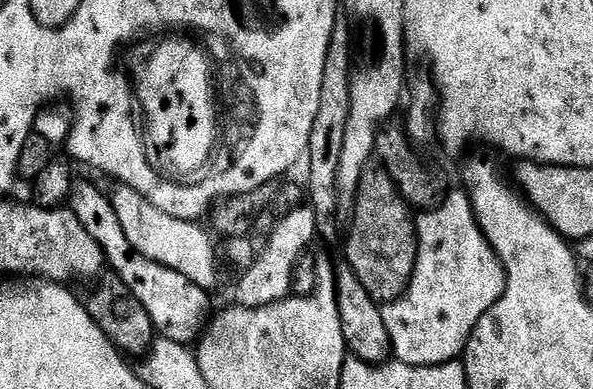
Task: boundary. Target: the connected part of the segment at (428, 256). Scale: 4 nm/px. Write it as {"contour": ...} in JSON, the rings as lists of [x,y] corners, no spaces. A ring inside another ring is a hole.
{"contour":[[[464,191],[458,193],[444,194],[440,205],[422,212],[416,218],[417,223],[417,258],[415,259],[415,271],[411,275],[409,285],[405,289],[405,293],[399,299],[394,301],[386,301],[381,305],[381,314],[383,315],[383,323],[387,323],[387,331],[391,334],[391,343],[393,344],[393,357],[398,361],[407,363],[408,365],[442,365],[448,361],[456,361],[465,352],[465,344],[469,342],[471,331],[475,331],[475,327],[479,323],[479,319],[483,319],[483,315],[500,297],[505,290],[505,268],[501,266],[501,260],[497,257],[497,252],[491,247],[491,243],[483,235],[483,231],[479,227],[479,223],[475,219],[475,211],[473,204],[469,198],[469,194]]]}

